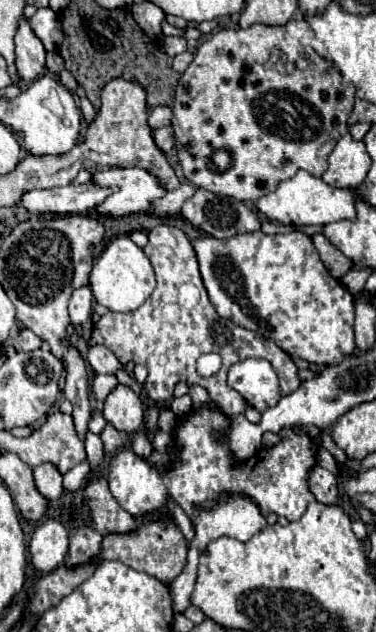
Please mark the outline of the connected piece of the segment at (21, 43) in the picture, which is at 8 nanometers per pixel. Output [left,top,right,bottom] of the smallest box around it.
[16,18,46,82]

